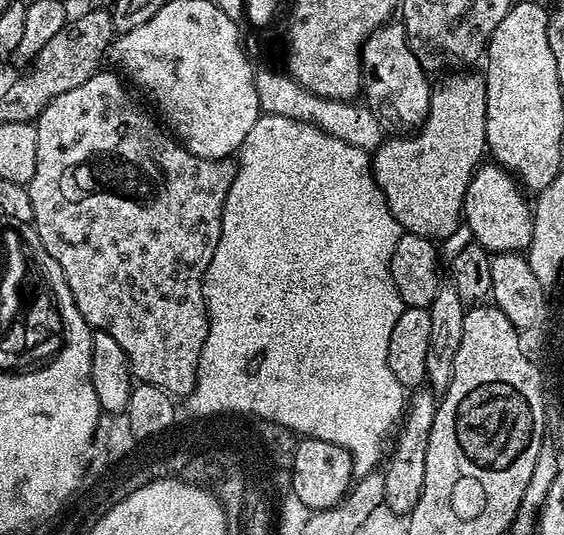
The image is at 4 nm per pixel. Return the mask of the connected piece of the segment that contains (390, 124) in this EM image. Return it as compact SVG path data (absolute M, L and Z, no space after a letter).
M392 25L380 26L360 49L362 98L385 131L416 132L427 120L434 86L428 83L429 71L418 64L418 56L410 48L403 25Z

